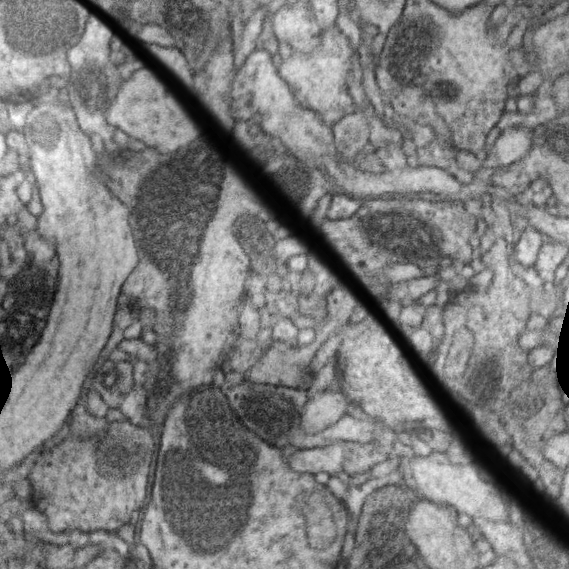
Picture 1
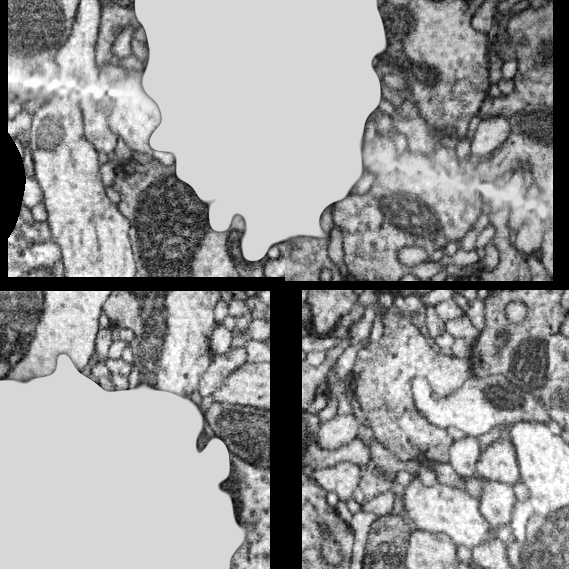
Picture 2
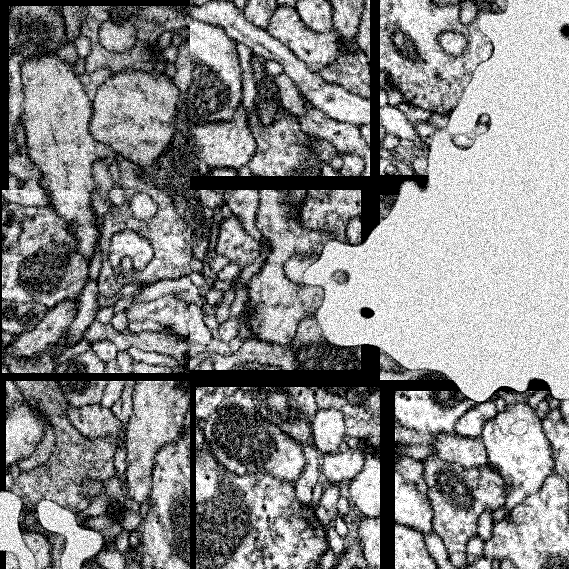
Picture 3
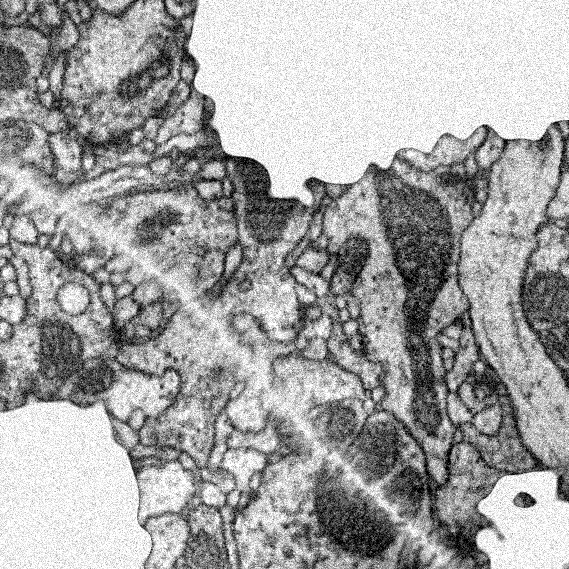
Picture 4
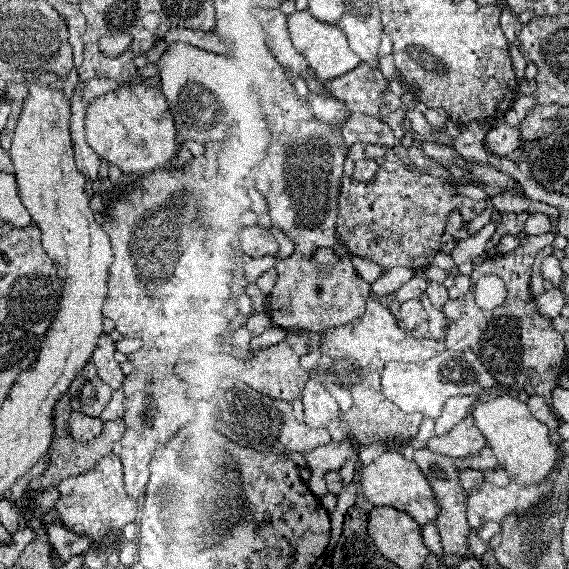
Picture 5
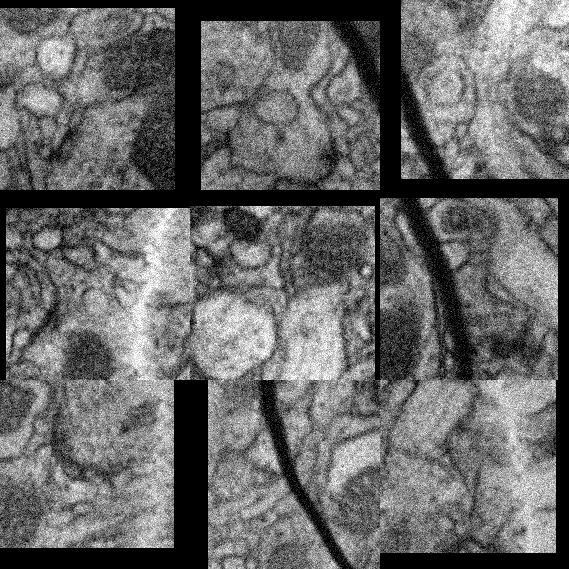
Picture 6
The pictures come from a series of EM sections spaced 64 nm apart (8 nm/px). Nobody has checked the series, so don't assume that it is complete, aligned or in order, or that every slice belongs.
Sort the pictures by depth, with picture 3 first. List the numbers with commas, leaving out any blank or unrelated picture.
3, 6, 5, 4, 2, 1

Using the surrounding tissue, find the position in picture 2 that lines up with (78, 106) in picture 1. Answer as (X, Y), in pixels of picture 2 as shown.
(84, 107)

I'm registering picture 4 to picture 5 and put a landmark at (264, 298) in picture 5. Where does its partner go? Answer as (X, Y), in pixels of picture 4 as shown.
(311, 315)

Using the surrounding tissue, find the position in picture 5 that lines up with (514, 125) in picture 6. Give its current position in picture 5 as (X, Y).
(58, 320)

